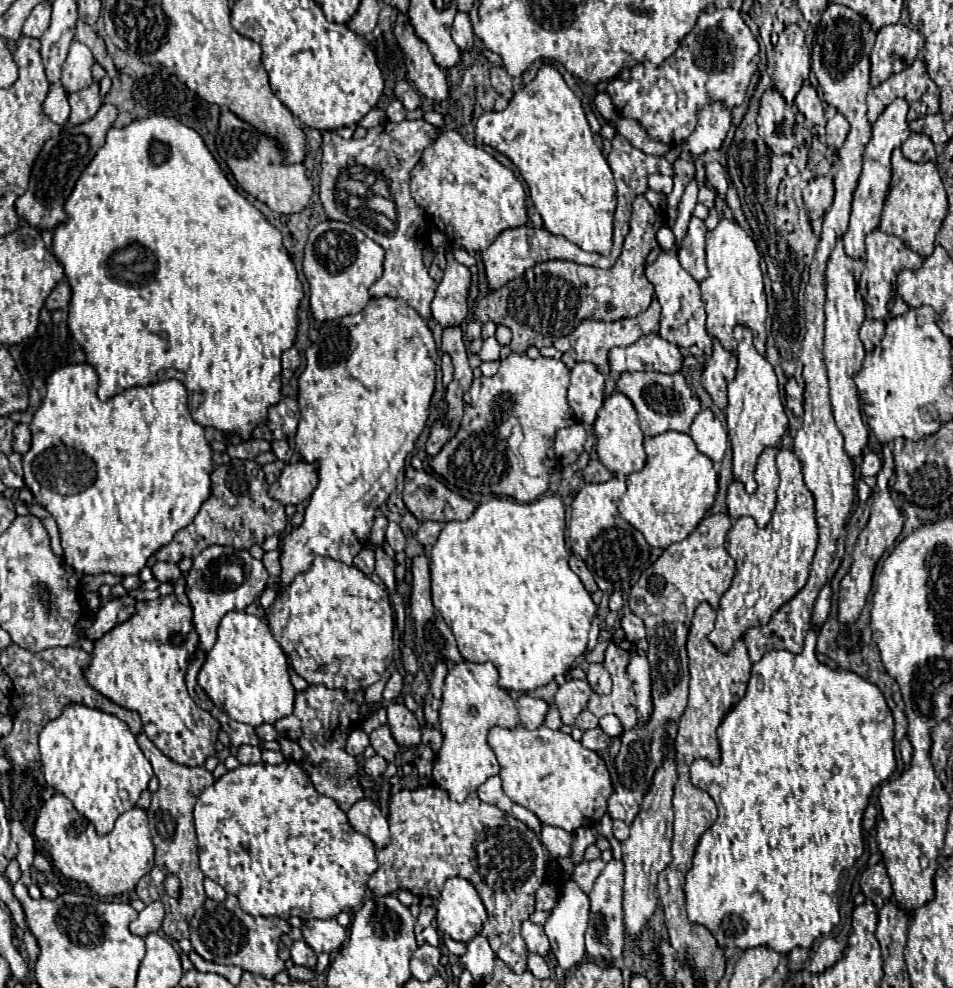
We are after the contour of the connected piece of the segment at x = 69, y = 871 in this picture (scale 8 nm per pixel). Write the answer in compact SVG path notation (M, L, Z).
M54 793L38 813L34 837L64 877L84 881L102 897L132 891L136 883L154 867L154 845L148 829L148 817L140 807L132 807L130 811L122 813L112 833L98 835L94 825L76 811L70 799L66 799L62 793Z

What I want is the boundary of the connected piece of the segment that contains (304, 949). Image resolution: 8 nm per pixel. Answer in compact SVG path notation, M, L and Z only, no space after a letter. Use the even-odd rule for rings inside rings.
M294 941L290 953L292 953L292 961L296 965L304 965L304 967L310 967L310 969L316 967L316 953L304 941Z

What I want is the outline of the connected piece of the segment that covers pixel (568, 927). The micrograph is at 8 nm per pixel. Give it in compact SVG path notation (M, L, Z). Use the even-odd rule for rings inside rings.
M566 881L562 887L562 893L558 897L556 907L552 909L544 929L546 935L550 939L552 945L552 953L558 959L558 965L566 971L574 969L584 957L586 957L586 949L584 949L584 931L588 927L588 917L590 917L590 899L588 893L584 893L576 881Z

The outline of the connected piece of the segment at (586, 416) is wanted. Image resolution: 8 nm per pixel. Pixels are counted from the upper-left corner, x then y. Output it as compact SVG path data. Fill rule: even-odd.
M576 363L570 371L570 387L568 387L568 403L588 433L588 440L584 446L587 453L591 453L596 439L594 436L594 421L596 413L604 403L604 375L592 363Z

